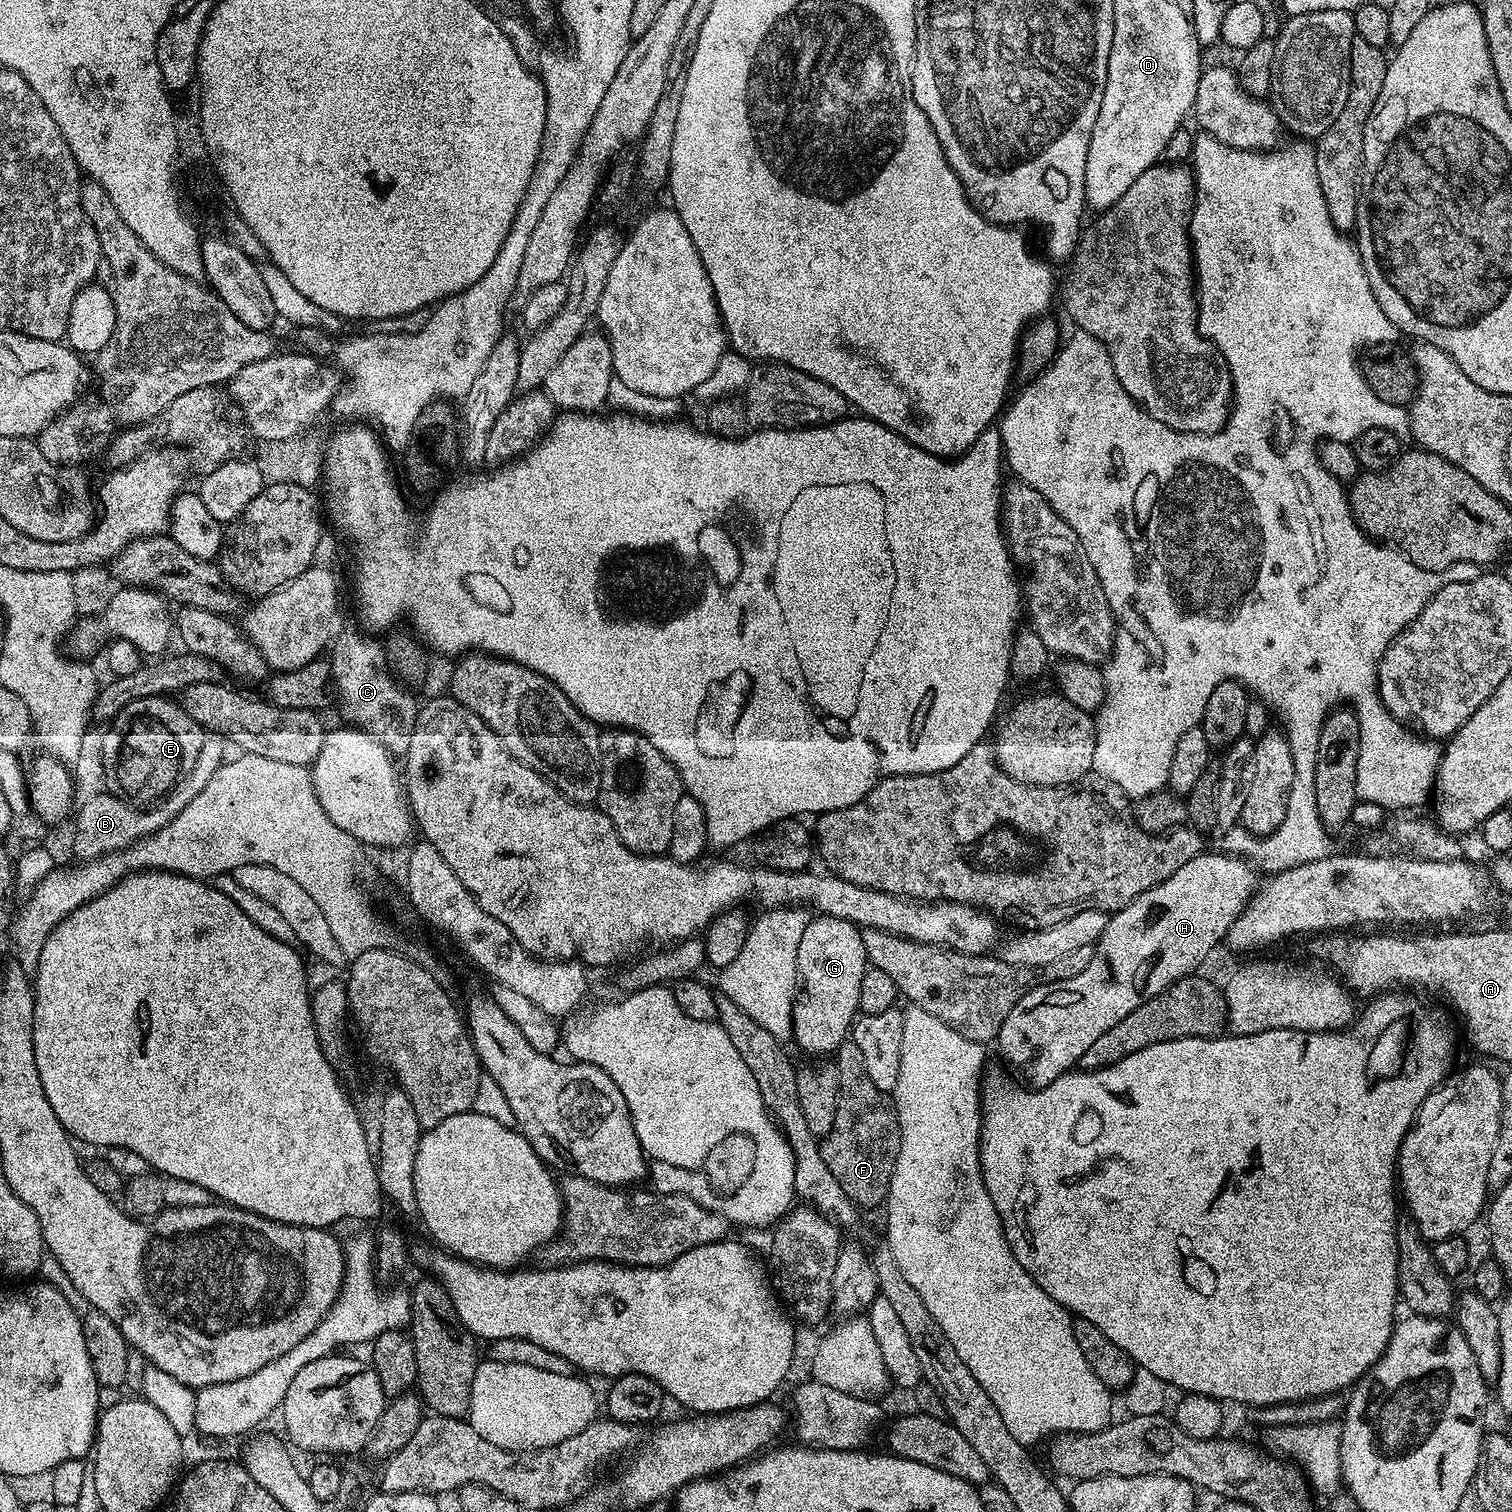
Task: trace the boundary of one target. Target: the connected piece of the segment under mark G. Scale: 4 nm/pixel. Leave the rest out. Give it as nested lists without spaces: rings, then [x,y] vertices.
[[[817,915],[809,919],[806,931],[802,933],[802,942],[798,942],[798,974],[796,979],[796,1001],[792,1007],[792,1040],[808,1056],[824,1058],[835,1053],[841,1044],[849,1039],[854,1021],[857,1019],[858,990],[862,990],[862,974],[870,967],[863,931],[857,925],[842,918]]]

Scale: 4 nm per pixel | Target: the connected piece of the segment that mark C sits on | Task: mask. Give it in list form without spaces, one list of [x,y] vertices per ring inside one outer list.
[[[360,632],[342,633],[328,660],[340,714],[347,725],[377,736],[390,752],[398,756],[407,755],[419,703],[414,700],[415,695],[392,675],[384,657],[383,643]]]

